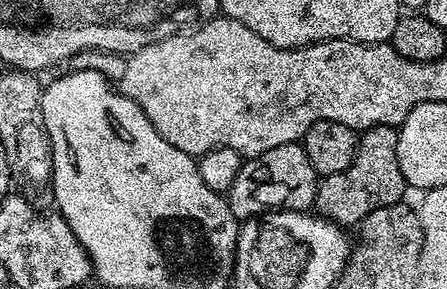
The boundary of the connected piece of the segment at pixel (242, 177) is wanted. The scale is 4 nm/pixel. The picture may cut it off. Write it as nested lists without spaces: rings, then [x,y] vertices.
[[[300,142],[278,144],[256,158],[245,161],[243,168],[228,189],[227,199],[230,212],[237,220],[247,220],[269,210],[302,210],[307,211],[316,201],[318,175],[306,156]]]

